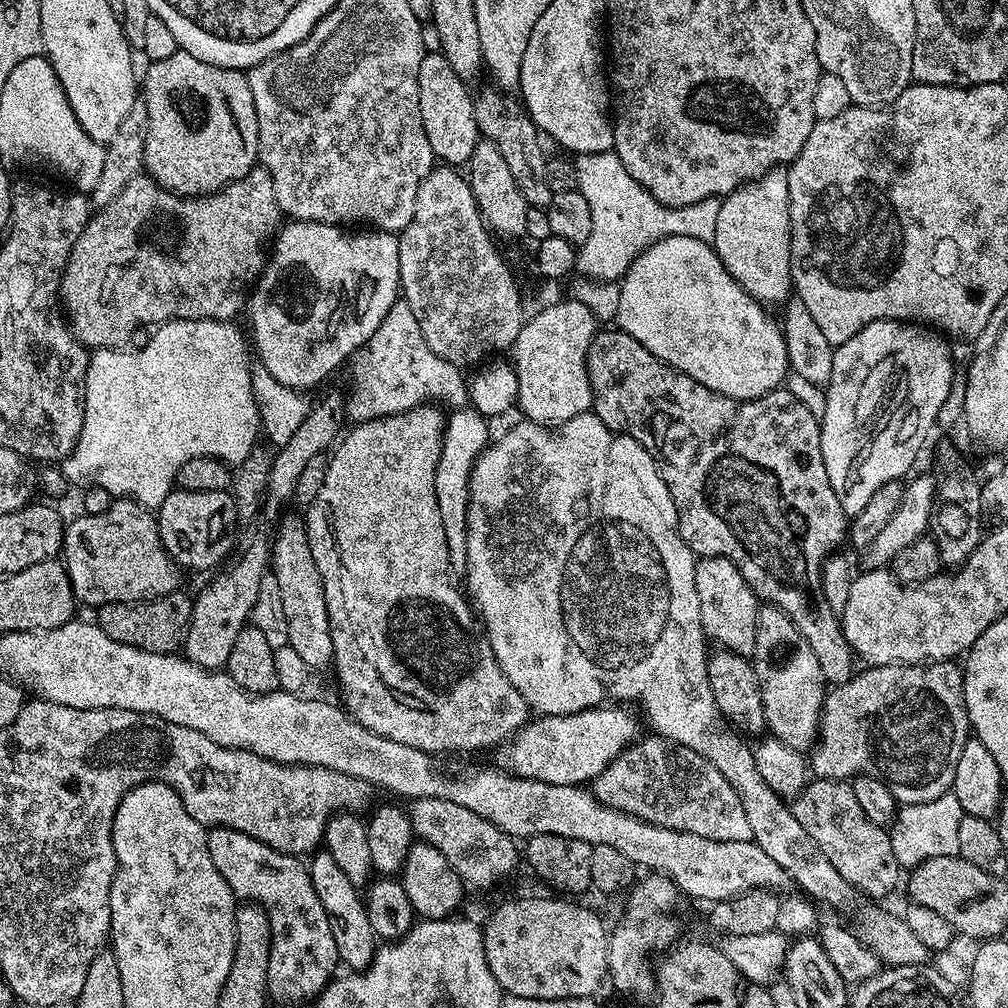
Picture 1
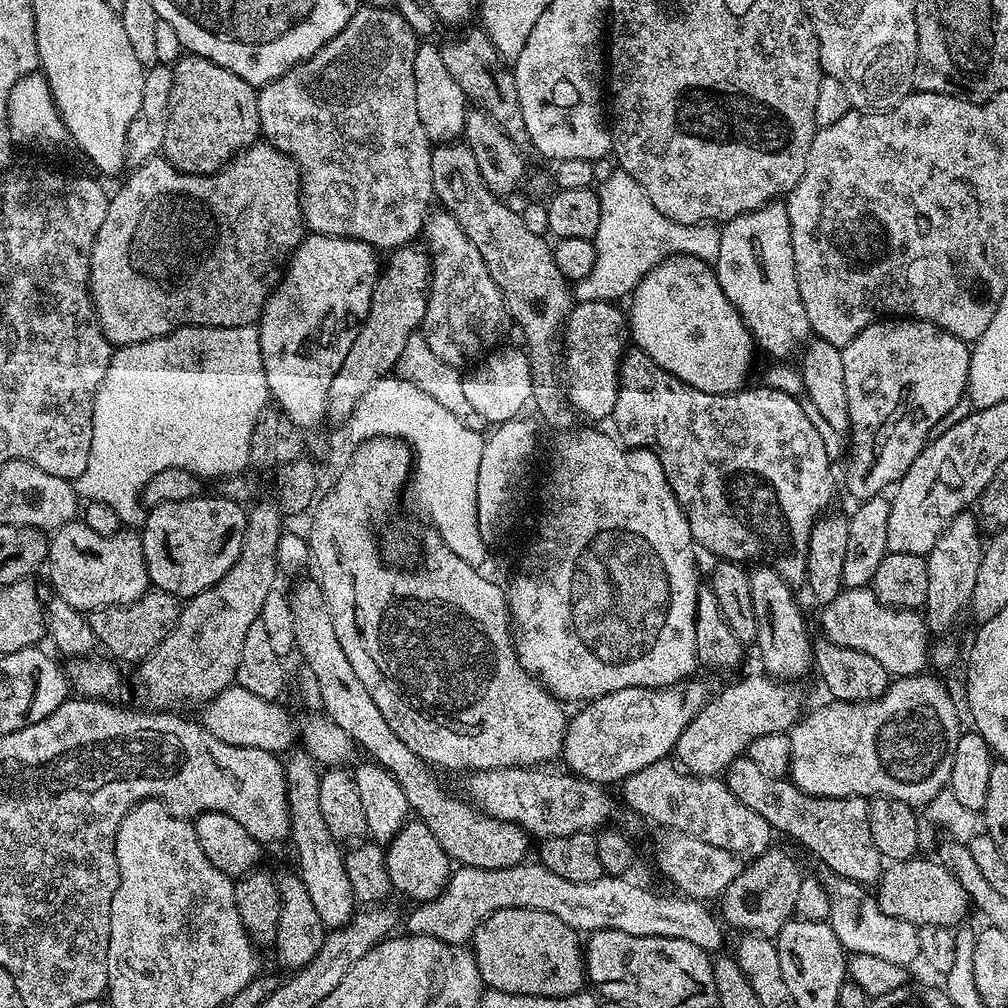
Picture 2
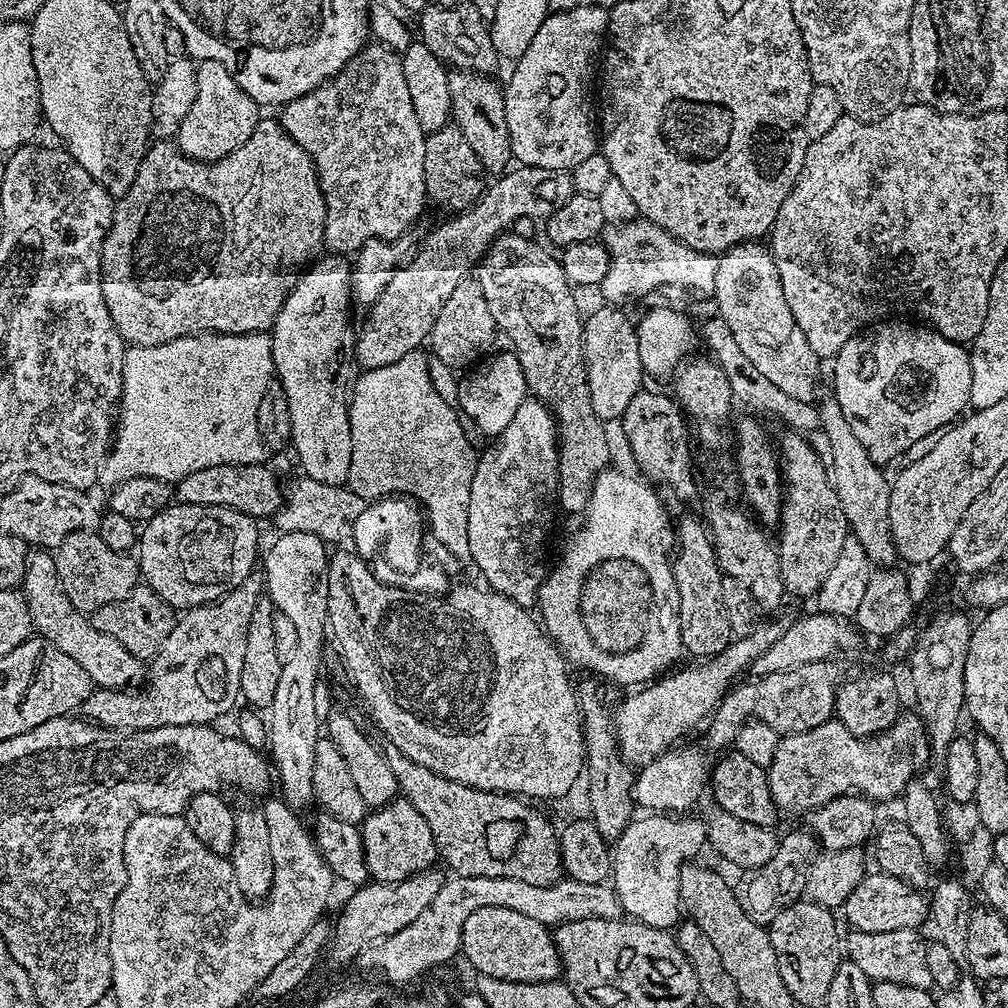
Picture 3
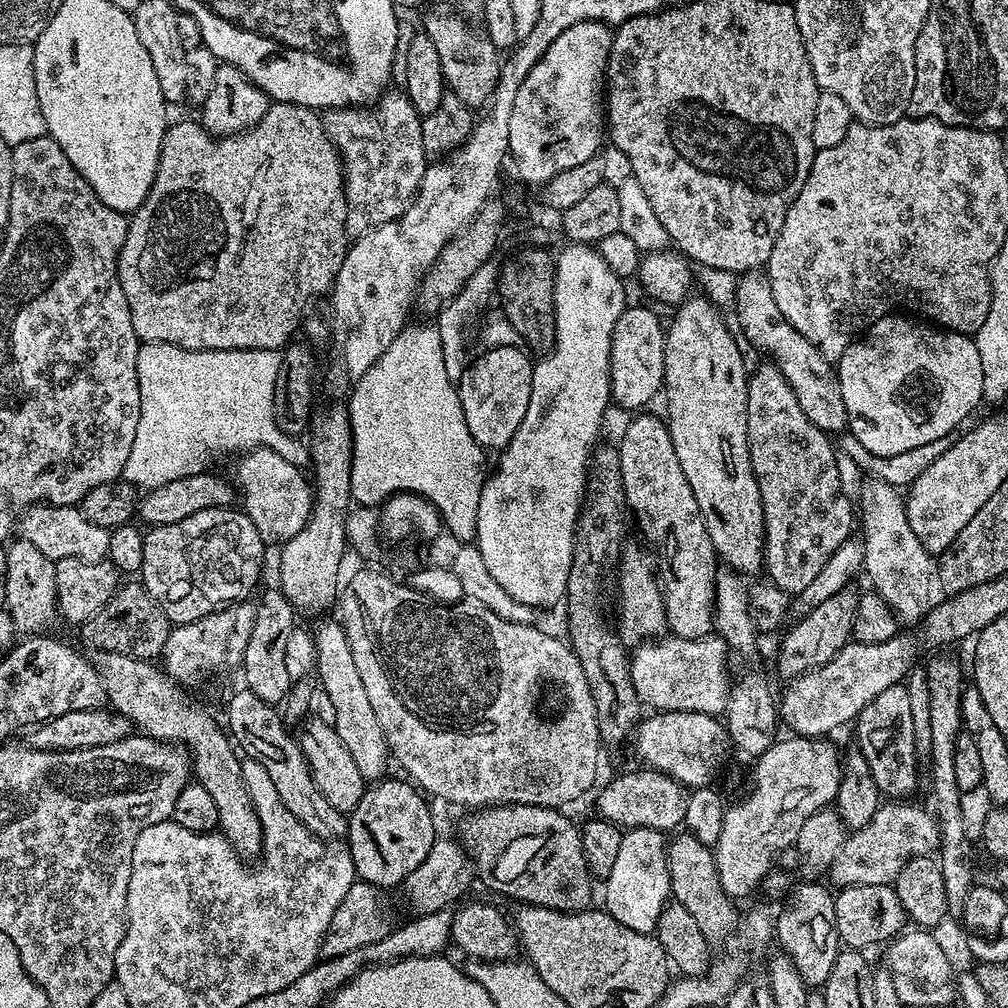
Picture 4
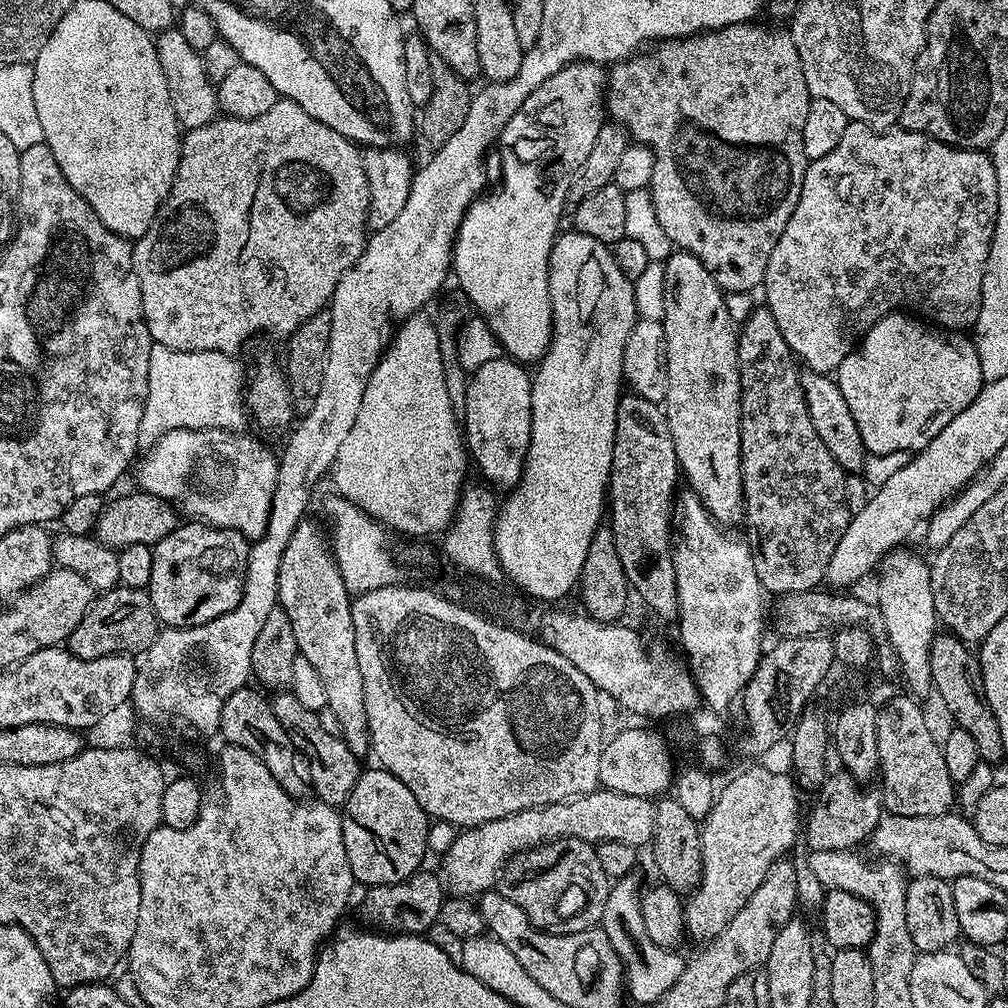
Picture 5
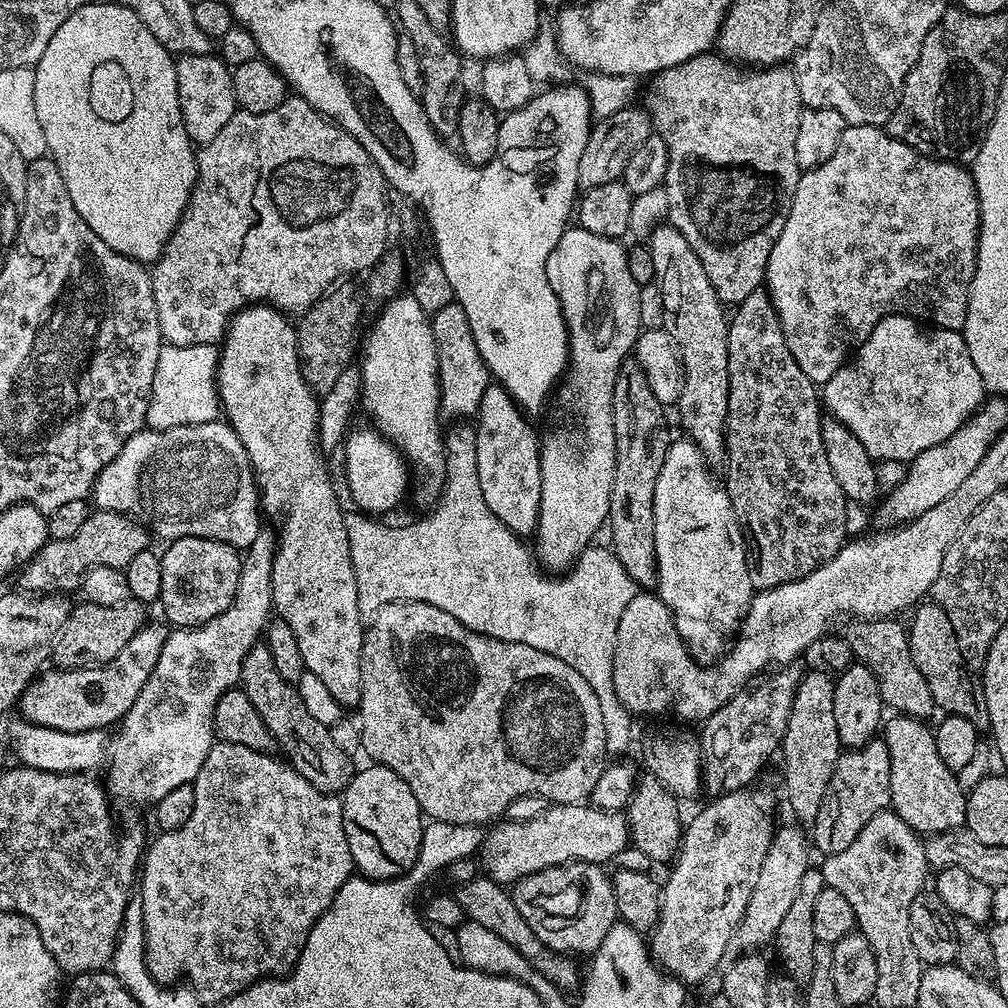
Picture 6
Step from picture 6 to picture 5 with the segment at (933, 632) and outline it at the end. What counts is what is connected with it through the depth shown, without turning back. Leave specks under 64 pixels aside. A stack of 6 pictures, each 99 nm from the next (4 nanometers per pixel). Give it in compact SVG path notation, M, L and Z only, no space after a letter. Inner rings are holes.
M940 634L930 646L930 674L935 695L940 695L944 708L953 716L955 727L966 730L974 742L978 742L978 754L981 761L997 762L1005 759L1002 750L1002 730L998 730L998 718L990 710L984 699L984 683L979 659L970 653L969 645L951 634Z

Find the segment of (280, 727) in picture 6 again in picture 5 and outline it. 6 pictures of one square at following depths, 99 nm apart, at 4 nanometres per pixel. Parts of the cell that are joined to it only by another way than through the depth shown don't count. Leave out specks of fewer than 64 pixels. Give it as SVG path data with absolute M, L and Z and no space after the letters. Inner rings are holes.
M280 690L271 697L274 718L282 722L282 730L290 734L290 742L298 746L304 757L310 762L310 778L312 779L312 792L323 803L333 806L343 806L354 790L354 782L358 782L362 771L361 761L352 753L350 746L331 727L320 721L321 713L315 708L307 708L298 702L295 691Z

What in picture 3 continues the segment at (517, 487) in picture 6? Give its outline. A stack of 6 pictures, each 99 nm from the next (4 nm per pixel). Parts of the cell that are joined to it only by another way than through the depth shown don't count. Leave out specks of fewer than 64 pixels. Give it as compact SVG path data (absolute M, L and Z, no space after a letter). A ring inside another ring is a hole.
M507 351L481 359L460 384L459 411L472 416L473 422L482 431L489 432L489 437L492 438L499 436L502 430L506 430L506 426L510 426L514 414L518 414L518 406L522 406L522 402L530 396L526 374L522 372L522 362L516 357L515 351Z

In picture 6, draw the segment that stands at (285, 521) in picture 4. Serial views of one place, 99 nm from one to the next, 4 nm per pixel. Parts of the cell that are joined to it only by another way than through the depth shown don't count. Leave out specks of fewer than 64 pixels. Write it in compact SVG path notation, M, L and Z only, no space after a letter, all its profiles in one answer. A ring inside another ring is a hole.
M220 418L205 424L187 424L163 430L148 428L136 432L98 474L90 500L99 511L120 512L139 520L155 539L157 536L163 542L193 536L217 540L237 550L247 550L262 531L260 493L256 491L252 463L234 430Z

